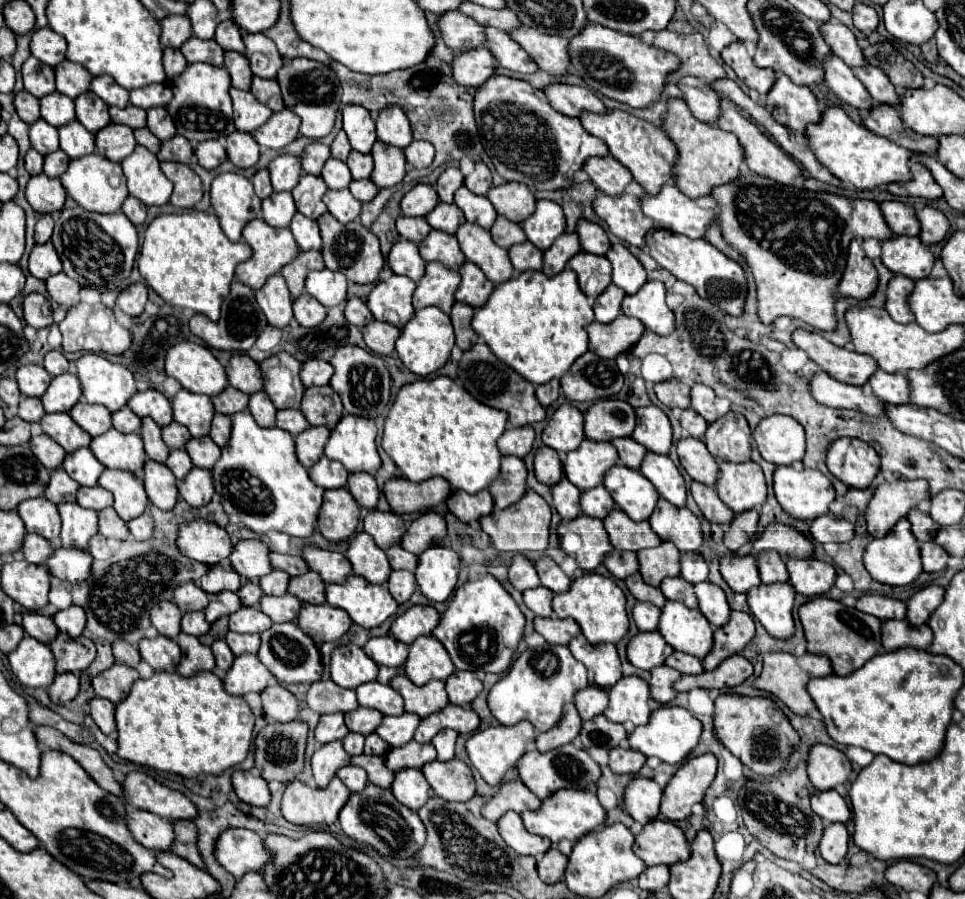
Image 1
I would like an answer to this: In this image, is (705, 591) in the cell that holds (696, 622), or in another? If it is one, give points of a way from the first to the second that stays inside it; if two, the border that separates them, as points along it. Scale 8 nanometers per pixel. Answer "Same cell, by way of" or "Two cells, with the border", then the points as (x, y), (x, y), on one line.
Two cells, with the border (698, 609), (699, 612), (702, 612), (705, 615), (705, 618), (707, 618), (707, 620), (709, 621), (709, 624), (712, 626), (712, 629), (714, 629)

